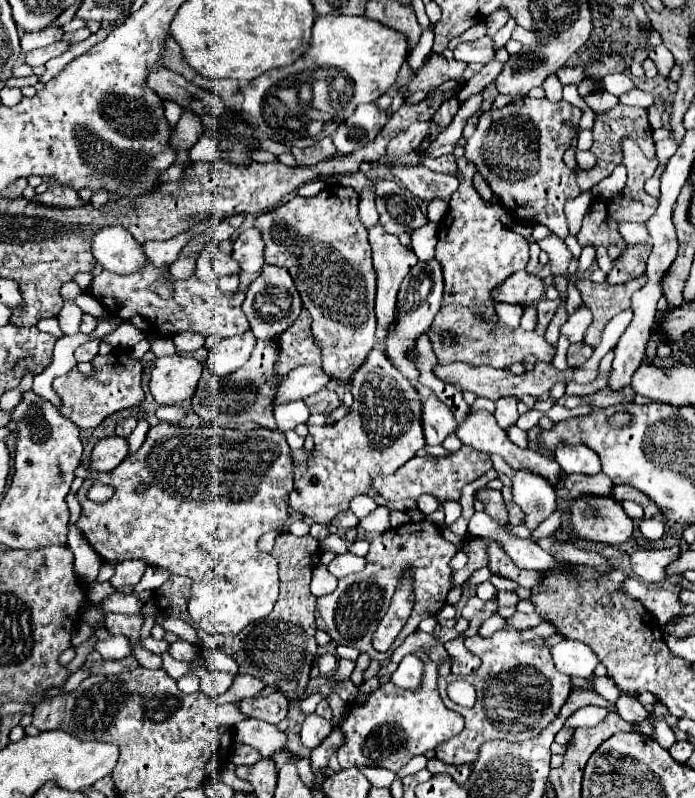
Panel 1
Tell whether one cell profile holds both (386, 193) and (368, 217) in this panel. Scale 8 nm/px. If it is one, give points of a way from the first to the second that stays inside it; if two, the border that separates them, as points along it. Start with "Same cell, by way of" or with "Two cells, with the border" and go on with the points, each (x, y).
Two cells, with the border (371, 184), (373, 185), (374, 193), (376, 194), (376, 209), (379, 213), (380, 223)

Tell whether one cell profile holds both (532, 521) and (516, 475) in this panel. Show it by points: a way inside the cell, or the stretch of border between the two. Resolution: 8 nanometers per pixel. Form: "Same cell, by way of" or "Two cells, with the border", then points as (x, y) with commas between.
Same cell, by way of (531, 499)

